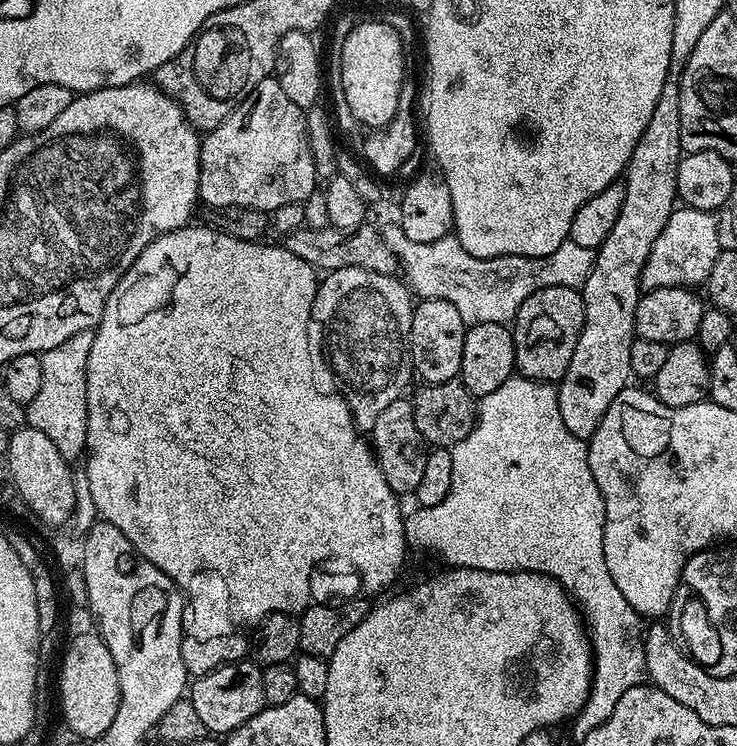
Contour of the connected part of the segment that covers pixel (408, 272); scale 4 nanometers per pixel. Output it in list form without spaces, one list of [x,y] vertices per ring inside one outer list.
[[[398,226],[383,229],[386,246],[396,255],[409,289],[425,300],[445,300],[462,314],[465,325],[482,322],[508,324],[515,320],[516,311],[534,294],[550,286],[583,289],[586,278],[596,261],[593,249],[564,240],[558,250],[545,256],[495,256],[478,258],[470,254],[449,234],[434,242],[410,242]]]

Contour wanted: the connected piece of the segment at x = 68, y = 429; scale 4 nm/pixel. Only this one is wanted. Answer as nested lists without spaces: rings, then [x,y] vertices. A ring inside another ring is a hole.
[[[94,331],[79,332],[74,338],[66,338],[62,346],[54,346],[54,350],[46,350],[41,356],[42,387],[34,402],[26,405],[26,424],[34,430],[42,430],[54,446],[58,446],[58,454],[62,454],[69,462],[85,455],[88,447],[88,399],[86,398],[86,366],[90,362],[90,346],[94,346]]]

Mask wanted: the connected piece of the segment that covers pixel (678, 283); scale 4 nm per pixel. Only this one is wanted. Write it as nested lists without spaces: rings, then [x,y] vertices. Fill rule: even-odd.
[[[687,206],[677,207],[666,222],[662,234],[654,238],[646,266],[640,275],[640,287],[644,290],[653,288],[690,288],[703,285],[714,270],[714,262],[720,257],[720,228],[716,225],[717,217],[710,212]]]

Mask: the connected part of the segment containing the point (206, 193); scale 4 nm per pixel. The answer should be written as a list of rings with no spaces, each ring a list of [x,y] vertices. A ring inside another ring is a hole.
[[[275,78],[258,82],[254,91],[237,104],[217,128],[211,129],[200,141],[200,195],[212,208],[254,208],[257,213],[275,213],[287,204],[304,204],[316,188],[318,175],[314,158],[308,148],[305,132],[305,109],[290,102],[289,96]]]

